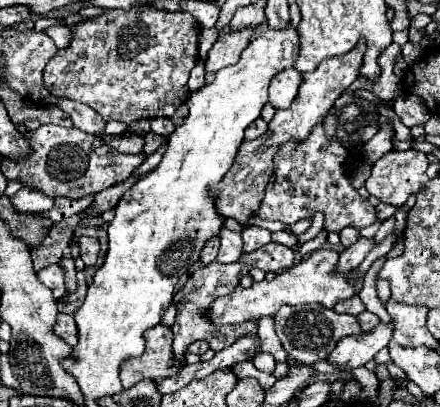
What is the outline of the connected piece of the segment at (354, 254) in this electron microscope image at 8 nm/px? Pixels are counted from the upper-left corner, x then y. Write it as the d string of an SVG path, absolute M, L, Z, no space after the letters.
M358 237L356 243L352 243L350 247L346 247L340 253L340 263L338 263L338 271L350 271L356 269L360 261L364 261L364 257L376 247L374 239L366 239L366 237Z

